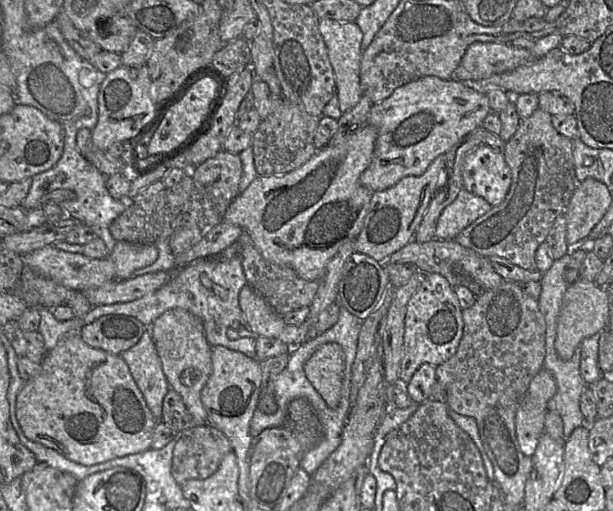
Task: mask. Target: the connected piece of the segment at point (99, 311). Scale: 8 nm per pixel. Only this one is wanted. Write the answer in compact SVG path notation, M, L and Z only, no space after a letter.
M169 238L153 243L158 249L157 260L144 268L133 272L133 277L159 271L173 271L171 279L156 291L126 303L93 306L83 317L74 317L68 321L59 321L53 315L53 309L39 308L40 325L38 331L42 334L47 352L52 350L60 339L70 331L81 331L82 328L98 318L110 314L124 314L138 319L144 326L153 325L154 321L165 311L182 308L196 316L203 324L206 339L214 346L224 346L230 350L241 352L249 357L255 357L256 338L240 338L231 340L227 331L233 322L239 322L249 330L248 322L239 305L239 295L247 280L243 271L241 258L204 258L189 263L183 268L175 268L176 256L172 253Z

